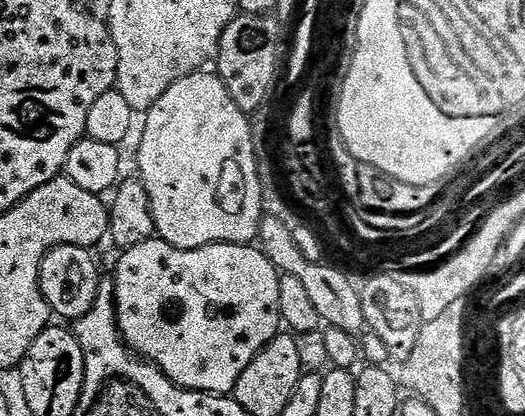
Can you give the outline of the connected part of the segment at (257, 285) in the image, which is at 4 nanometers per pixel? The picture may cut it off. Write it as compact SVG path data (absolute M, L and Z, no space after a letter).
M154 238L147 242L139 242L139 246L131 246L120 253L117 260L117 273L113 276L111 291L117 304L117 328L126 348L132 348L141 359L157 365L171 382L181 388L190 388L192 392L211 392L215 396L232 393L233 387L239 382L243 370L251 366L251 362L266 346L282 331L283 321L279 310L279 275L276 266L267 259L260 247L247 244L208 244L202 248L176 248L167 241Z

